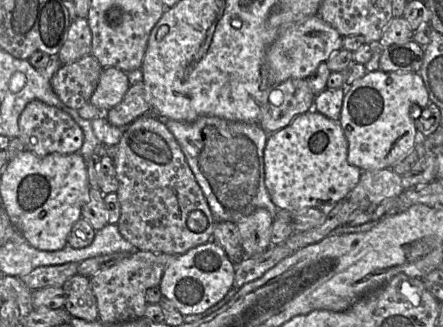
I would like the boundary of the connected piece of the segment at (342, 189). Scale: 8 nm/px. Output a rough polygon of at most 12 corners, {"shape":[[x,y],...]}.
{"shape":[[311,110],[269,134],[278,210],[329,209],[359,183],[337,121]]}

